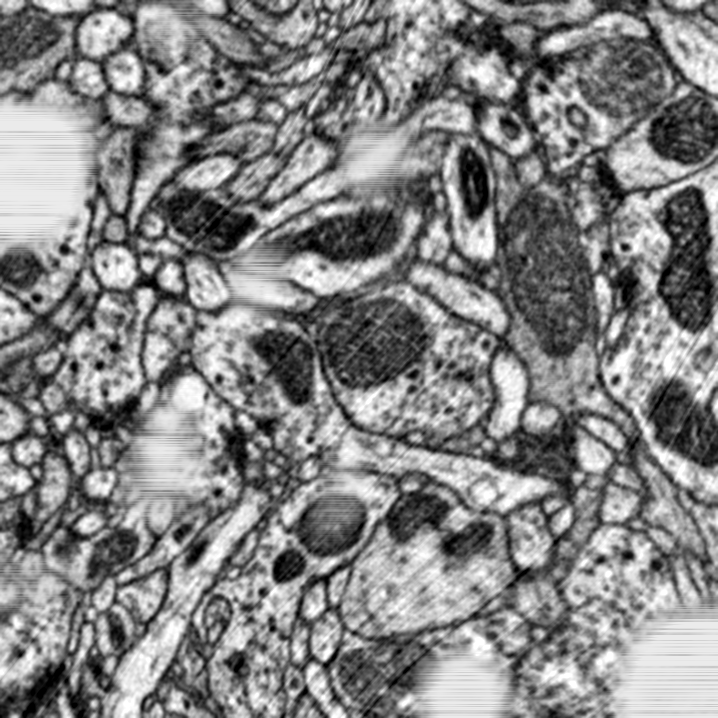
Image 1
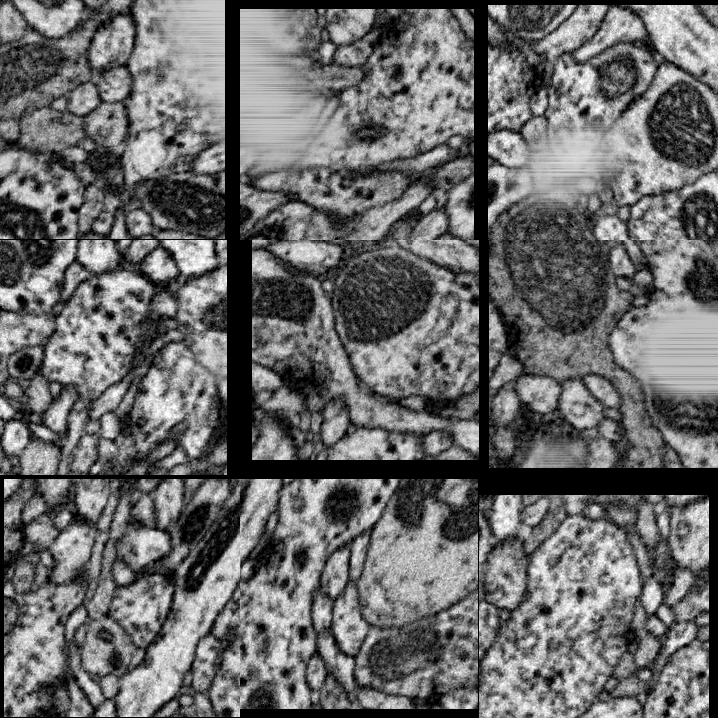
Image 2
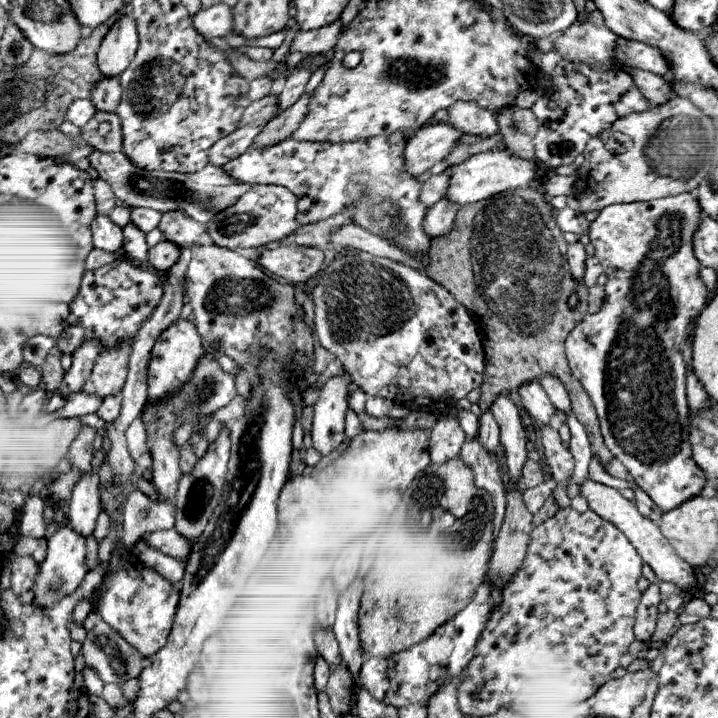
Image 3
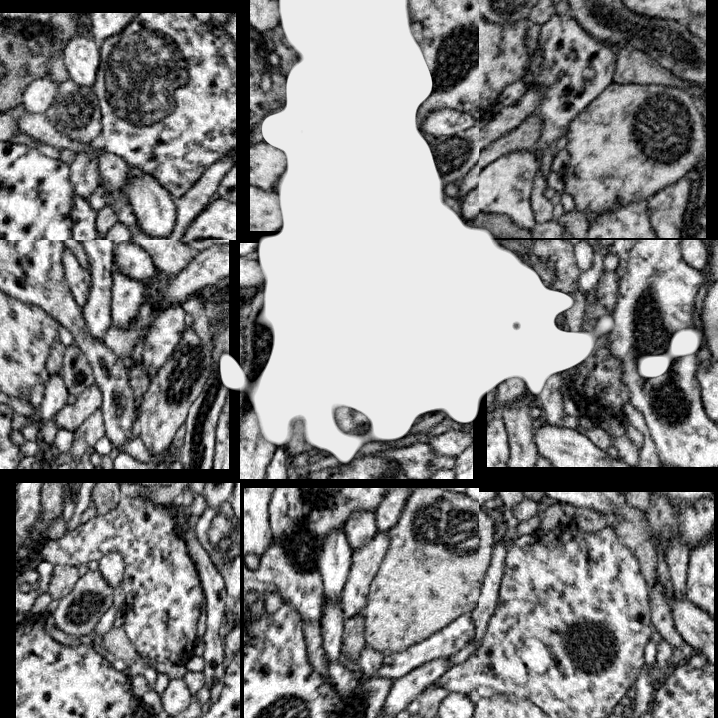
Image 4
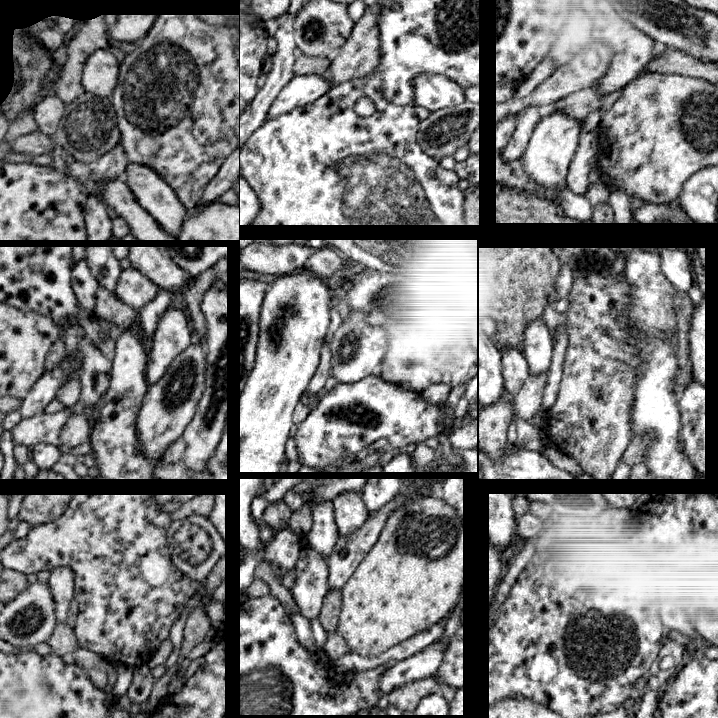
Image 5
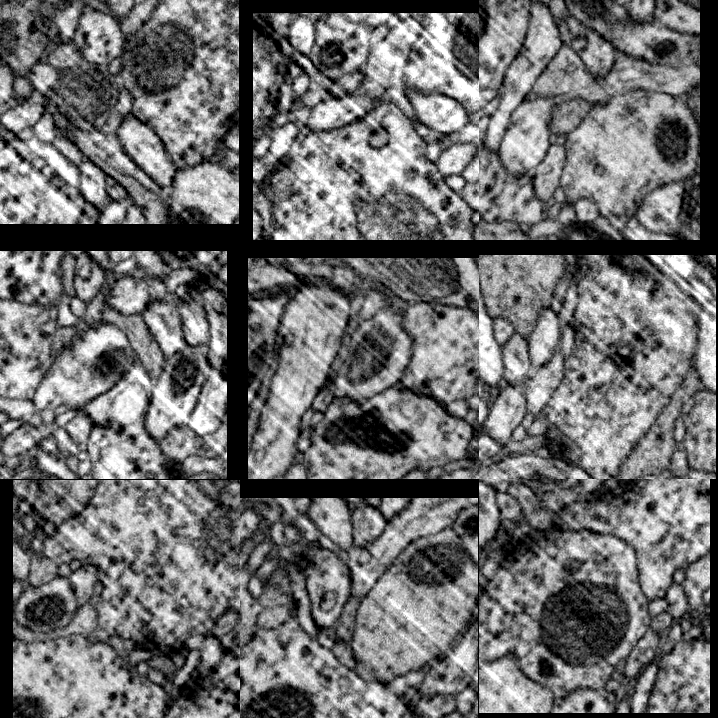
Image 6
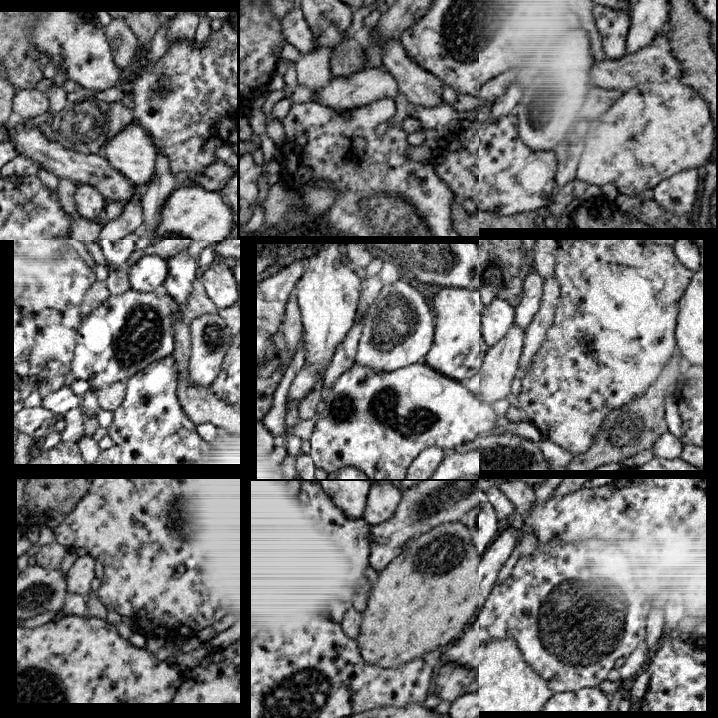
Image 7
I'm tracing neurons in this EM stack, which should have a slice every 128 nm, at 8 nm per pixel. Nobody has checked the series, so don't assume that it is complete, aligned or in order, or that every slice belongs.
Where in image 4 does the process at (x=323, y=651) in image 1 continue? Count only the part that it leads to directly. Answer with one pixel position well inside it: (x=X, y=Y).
(x=367, y=560)

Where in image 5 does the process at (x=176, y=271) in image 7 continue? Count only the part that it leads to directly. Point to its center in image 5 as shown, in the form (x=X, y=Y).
(x=172, y=336)

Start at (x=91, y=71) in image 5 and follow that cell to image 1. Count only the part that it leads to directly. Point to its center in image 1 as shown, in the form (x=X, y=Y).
(x=124, y=74)

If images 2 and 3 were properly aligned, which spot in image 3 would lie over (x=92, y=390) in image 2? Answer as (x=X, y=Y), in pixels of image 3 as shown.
(x=100, y=372)

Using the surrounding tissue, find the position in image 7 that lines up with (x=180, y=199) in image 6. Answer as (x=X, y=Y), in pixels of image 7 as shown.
(x=178, y=226)

